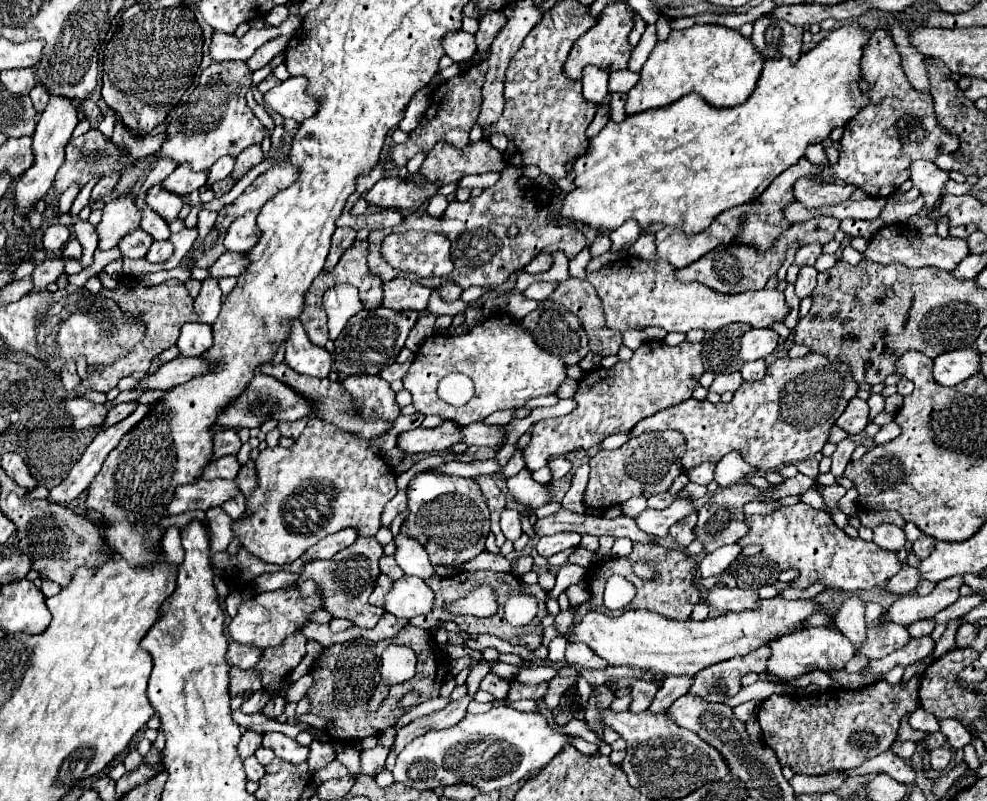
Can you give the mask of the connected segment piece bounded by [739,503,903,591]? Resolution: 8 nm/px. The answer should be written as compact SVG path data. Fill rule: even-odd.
M805 503L783 507L773 515L747 517L747 523L751 523L751 531L739 541L739 545L747 547L759 543L763 547L761 555L779 563L783 571L791 567L799 569L799 577L791 583L793 589L805 589L817 581L843 591L873 589L887 583L903 567L897 559L897 551L883 551L871 541L845 535L843 529L831 521L829 513L817 511Z

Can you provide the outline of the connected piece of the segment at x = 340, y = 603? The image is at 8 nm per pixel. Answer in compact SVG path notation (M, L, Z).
M359 535L351 547L339 551L331 559L309 563L303 569L303 573L299 575L299 581L295 585L303 583L307 579L315 579L315 583L319 583L319 587L323 587L323 603L327 603L325 609L333 617L345 617L345 619L351 619L357 627L373 629L377 625L377 621L381 619L383 609L375 609L375 605L371 605L367 601L367 597L371 595L375 581L381 573L379 565L377 565L381 555L383 555L383 547L379 545L379 541L375 537Z

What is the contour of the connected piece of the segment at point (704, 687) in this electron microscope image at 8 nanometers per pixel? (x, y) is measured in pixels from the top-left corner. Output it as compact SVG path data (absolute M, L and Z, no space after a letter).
M763 645L745 657L705 667L699 675L695 675L695 683L689 693L699 695L709 703L721 703L725 697L733 697L741 689L741 677L745 673L767 671L767 657L771 657L771 649Z

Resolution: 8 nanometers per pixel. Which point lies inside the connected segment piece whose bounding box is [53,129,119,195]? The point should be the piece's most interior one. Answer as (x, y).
(91, 155)

